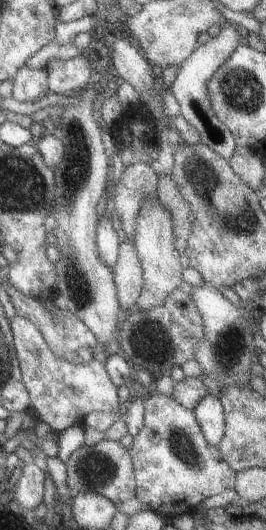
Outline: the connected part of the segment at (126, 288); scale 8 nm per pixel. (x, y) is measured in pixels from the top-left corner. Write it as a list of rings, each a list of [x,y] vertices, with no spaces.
[[[123,239],[119,243],[111,275],[120,309],[131,311],[142,285],[140,263],[131,241]]]

